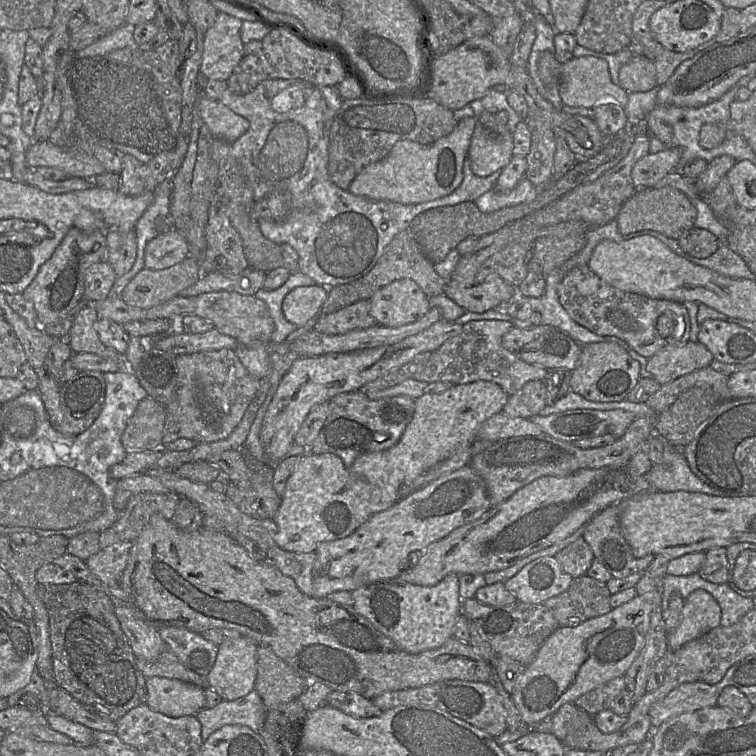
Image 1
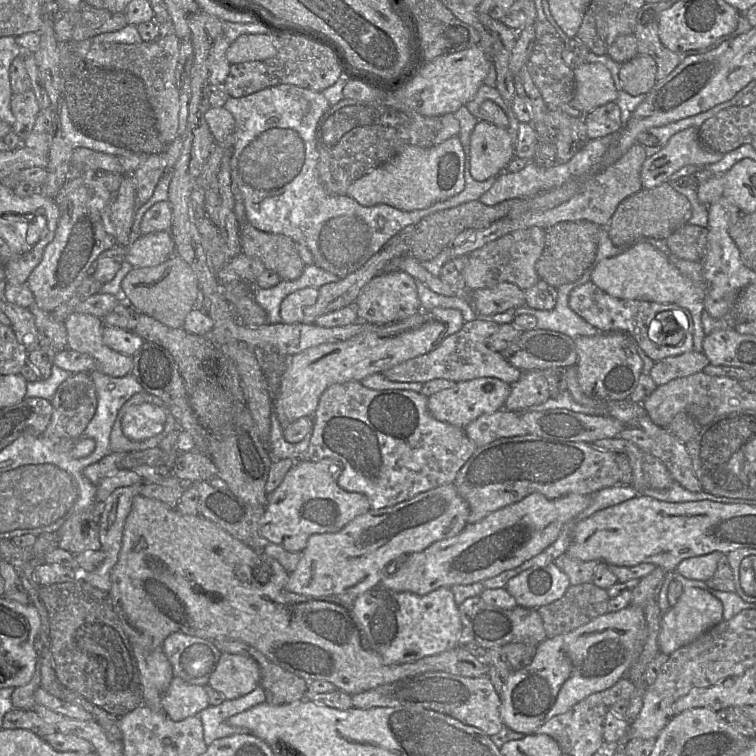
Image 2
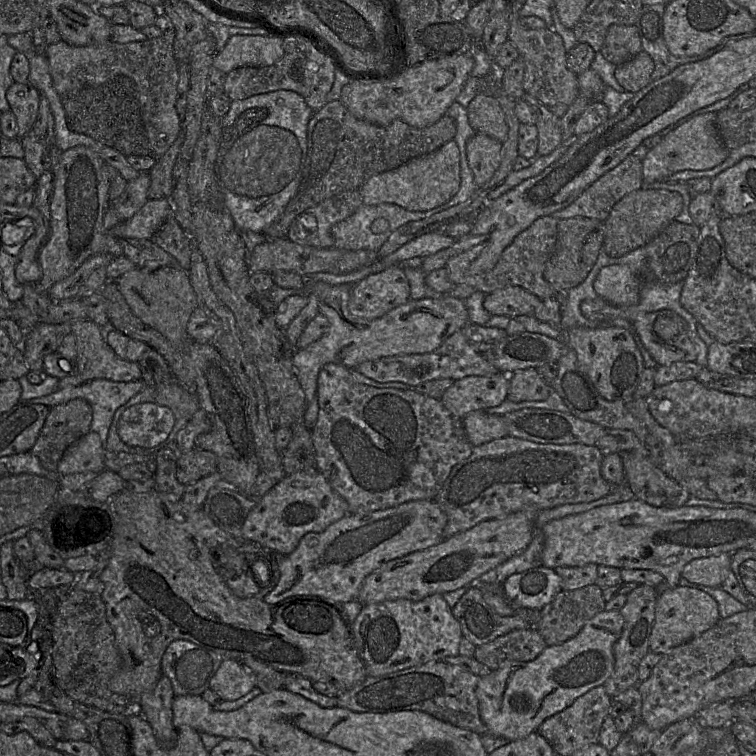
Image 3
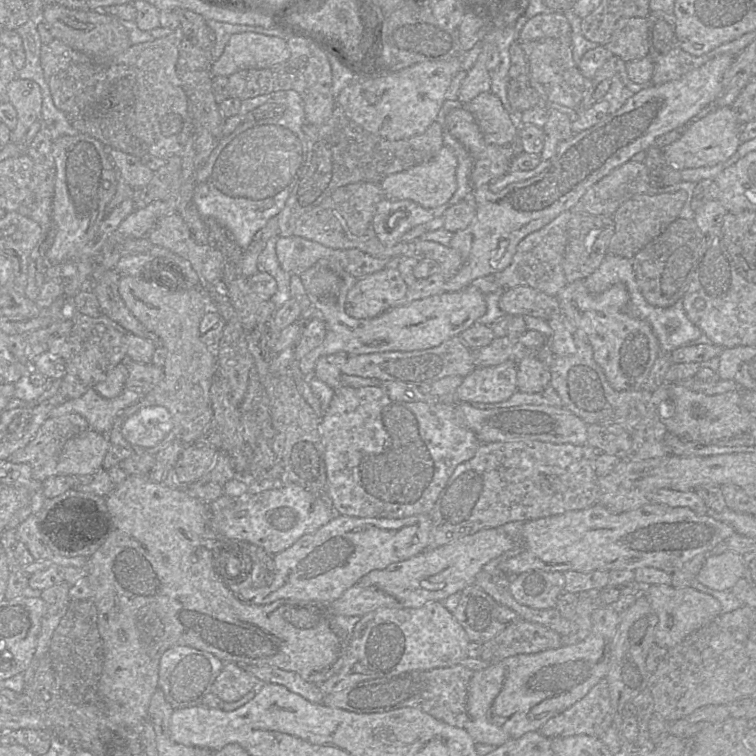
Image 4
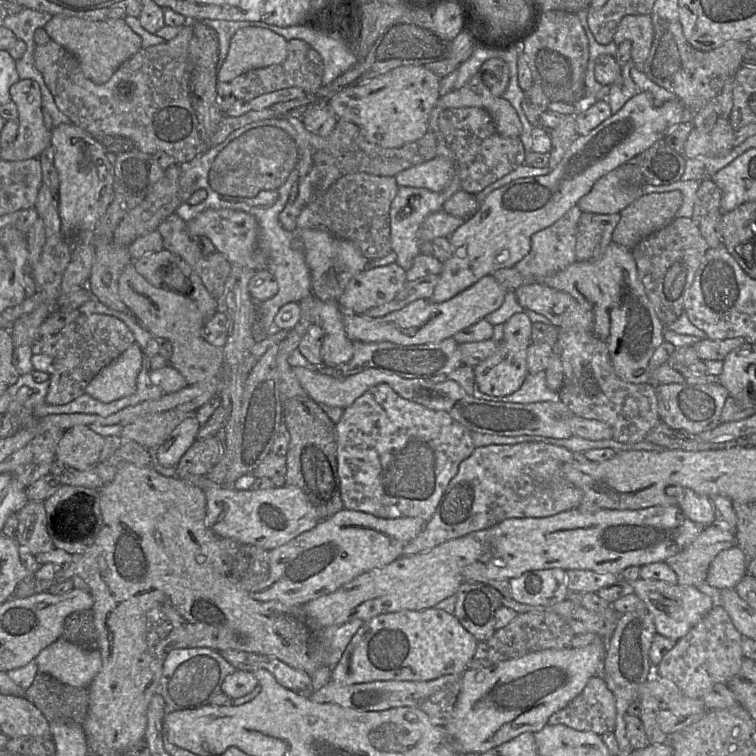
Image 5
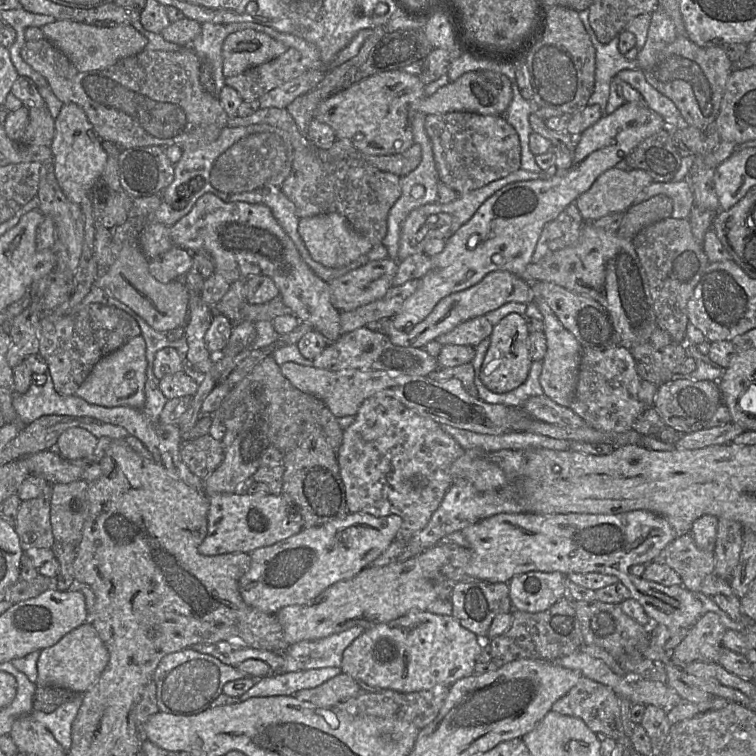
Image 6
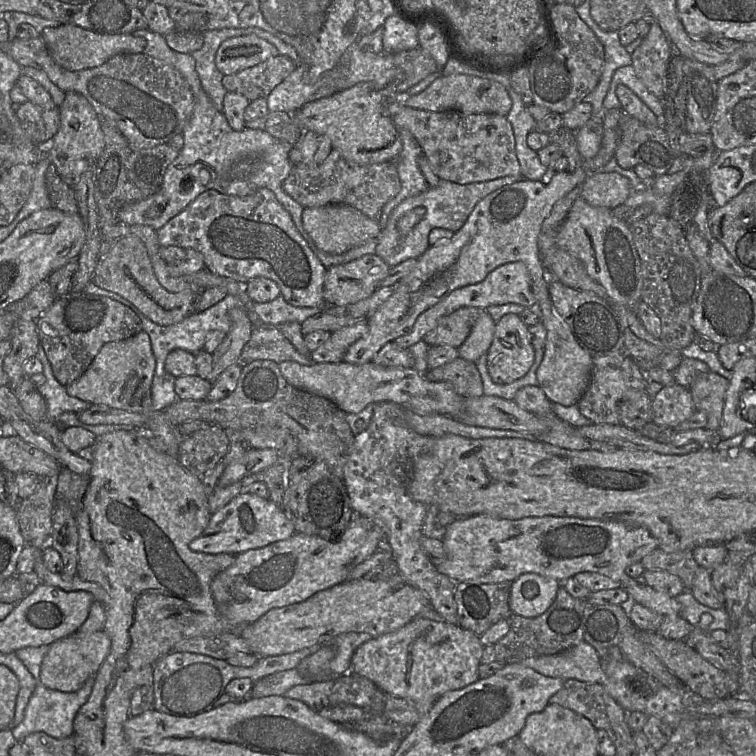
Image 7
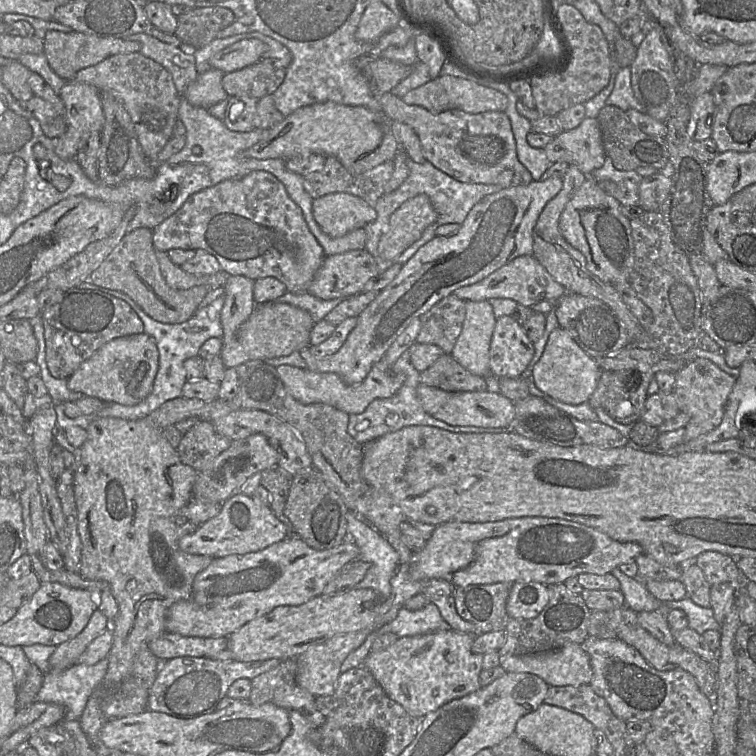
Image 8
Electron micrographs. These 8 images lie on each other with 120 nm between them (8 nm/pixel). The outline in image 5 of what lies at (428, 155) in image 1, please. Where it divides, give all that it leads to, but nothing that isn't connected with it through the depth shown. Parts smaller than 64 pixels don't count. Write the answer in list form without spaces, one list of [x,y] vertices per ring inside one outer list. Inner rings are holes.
[[[436,156],[434,159],[410,167],[395,175],[397,185],[425,188],[440,192],[453,179],[454,163],[452,160]]]

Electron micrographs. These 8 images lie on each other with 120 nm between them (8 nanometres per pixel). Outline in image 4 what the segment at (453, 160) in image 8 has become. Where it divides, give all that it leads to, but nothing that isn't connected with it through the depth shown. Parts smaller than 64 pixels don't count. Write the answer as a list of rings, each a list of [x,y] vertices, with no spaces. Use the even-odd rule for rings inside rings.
[[[466,106],[451,110],[445,123],[449,133],[464,146],[473,159],[470,178],[472,192],[475,188],[495,182],[511,170],[515,155],[510,145],[486,143]]]

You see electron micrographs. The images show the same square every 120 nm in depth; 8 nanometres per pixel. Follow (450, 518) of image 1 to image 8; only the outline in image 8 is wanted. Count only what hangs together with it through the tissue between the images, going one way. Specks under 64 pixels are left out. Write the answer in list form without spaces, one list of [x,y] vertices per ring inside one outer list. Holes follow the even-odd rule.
[[[296,535],[288,536],[286,539],[274,543],[263,550],[250,552],[246,554],[233,554],[225,557],[215,558],[211,564],[198,573],[193,582],[192,594],[188,599],[175,602],[167,611],[165,629],[167,632],[177,633],[183,636],[203,637],[203,638],[218,638],[229,637],[248,622],[261,617],[271,612],[279,606],[298,606],[311,600],[312,598],[322,595],[325,586],[328,582],[344,567],[347,563],[359,558],[360,550],[352,539],[346,540],[341,545],[327,550],[317,550],[307,545],[301,538]]]

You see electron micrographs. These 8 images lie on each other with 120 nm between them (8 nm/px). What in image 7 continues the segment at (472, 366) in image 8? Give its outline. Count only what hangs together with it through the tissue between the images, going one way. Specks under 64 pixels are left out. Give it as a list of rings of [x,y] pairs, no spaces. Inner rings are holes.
[[[486,309],[482,310],[468,337],[457,348],[459,357],[475,363],[482,355],[487,355],[493,340],[495,326],[496,322]]]

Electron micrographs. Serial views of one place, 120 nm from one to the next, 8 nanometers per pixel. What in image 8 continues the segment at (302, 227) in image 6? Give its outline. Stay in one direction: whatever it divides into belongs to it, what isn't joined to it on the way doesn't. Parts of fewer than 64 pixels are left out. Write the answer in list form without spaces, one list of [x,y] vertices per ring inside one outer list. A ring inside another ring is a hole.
[[[343,192],[314,199],[312,211],[322,231],[335,238],[364,228],[377,217],[375,209],[365,200]]]

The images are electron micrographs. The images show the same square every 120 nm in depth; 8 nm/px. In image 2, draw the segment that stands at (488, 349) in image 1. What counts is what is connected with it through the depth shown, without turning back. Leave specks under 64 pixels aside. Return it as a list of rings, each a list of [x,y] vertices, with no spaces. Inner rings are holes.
[[[476,319],[465,322],[458,332],[446,337],[435,350],[402,362],[383,374],[396,382],[423,384],[434,379],[447,379],[457,383],[481,377],[494,377],[512,385],[519,380],[523,372],[487,345],[488,338],[499,329],[499,326],[498,323],[488,320]]]

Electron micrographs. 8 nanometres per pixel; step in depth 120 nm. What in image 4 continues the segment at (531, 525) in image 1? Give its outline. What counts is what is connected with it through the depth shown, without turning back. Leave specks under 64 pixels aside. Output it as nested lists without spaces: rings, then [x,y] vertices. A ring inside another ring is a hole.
[[[486,528],[456,541],[377,569],[363,576],[338,599],[329,603],[334,615],[364,616],[378,608],[419,608],[473,585],[475,577],[491,560],[515,545],[514,540],[497,528]]]

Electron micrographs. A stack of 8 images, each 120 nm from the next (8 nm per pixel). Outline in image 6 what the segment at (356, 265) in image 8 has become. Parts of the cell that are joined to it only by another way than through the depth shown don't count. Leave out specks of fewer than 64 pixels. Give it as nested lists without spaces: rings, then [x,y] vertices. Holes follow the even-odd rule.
[[[398,260],[371,261],[330,282],[331,300],[339,311],[352,311],[383,297],[393,286]]]

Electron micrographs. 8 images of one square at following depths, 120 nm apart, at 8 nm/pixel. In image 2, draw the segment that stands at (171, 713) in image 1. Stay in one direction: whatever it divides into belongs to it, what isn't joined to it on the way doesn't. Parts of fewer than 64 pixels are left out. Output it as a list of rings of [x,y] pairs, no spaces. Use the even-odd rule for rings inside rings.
[[[173,677],[162,697],[162,711],[172,721],[181,721],[197,715],[210,704],[205,688]]]

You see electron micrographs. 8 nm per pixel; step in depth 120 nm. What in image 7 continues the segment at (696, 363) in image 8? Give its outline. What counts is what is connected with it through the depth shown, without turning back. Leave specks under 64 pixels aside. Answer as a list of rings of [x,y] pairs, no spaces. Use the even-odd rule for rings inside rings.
[[[712,371],[699,374],[689,386],[696,410],[707,415],[706,429],[719,429],[728,387],[729,380]]]

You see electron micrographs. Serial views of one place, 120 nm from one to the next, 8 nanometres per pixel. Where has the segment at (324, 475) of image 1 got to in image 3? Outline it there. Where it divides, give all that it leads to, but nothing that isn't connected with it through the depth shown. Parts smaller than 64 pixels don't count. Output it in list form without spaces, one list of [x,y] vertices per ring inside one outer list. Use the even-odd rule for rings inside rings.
[[[499,371],[488,376],[467,376],[454,381],[440,401],[463,419],[470,412],[499,406],[507,398],[509,386],[509,375]],[[309,468],[286,475],[257,500],[255,507],[248,513],[243,523],[242,536],[246,541],[257,542],[276,555],[288,555],[297,548],[306,533],[322,532],[347,514],[349,514],[349,507],[346,500],[331,487],[317,468]]]

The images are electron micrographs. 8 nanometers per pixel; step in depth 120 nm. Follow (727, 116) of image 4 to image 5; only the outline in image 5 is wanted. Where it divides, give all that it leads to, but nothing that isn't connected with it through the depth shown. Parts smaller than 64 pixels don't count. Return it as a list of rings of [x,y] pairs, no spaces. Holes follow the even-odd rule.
[[[719,119],[709,133],[693,128],[686,140],[683,155],[686,159],[724,156],[734,148],[734,132],[729,119]]]

